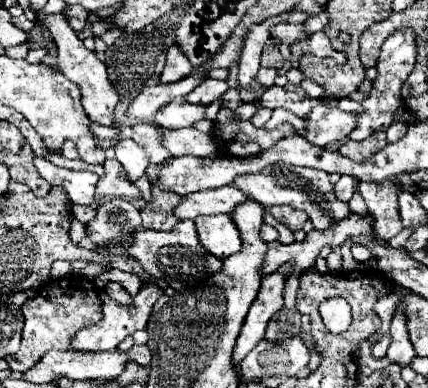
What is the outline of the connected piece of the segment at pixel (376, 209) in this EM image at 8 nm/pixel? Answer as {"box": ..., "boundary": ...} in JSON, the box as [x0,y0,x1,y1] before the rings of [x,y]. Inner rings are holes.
{"box":[358,183,404,241],"boundary":[[[360,183],[358,191],[368,205],[368,215],[372,217],[376,237],[390,241],[396,233],[402,231],[404,225],[400,223],[394,183]]]}

